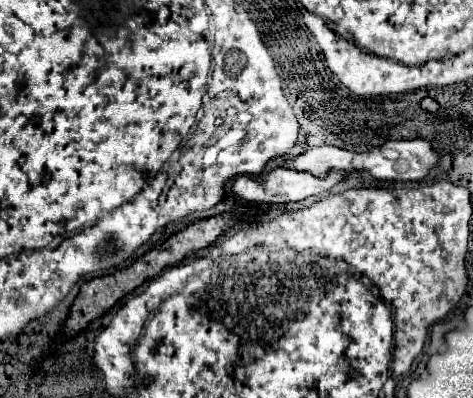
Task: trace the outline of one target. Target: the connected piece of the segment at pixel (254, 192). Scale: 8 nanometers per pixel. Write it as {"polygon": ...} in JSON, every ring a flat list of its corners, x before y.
{"polygon":[[272,169,270,173,264,175,264,181,260,179,254,179,250,175,242,175,242,177,236,177,232,181,232,187,230,187,230,195,234,199,240,199,240,201,248,201,252,205,286,205,286,203,298,203,306,197,312,197,312,195,320,195,324,191,330,191,338,181,342,181,344,175,338,173,338,171,330,171,326,179,318,179,310,173,298,173,298,171,288,171,288,169]]}

